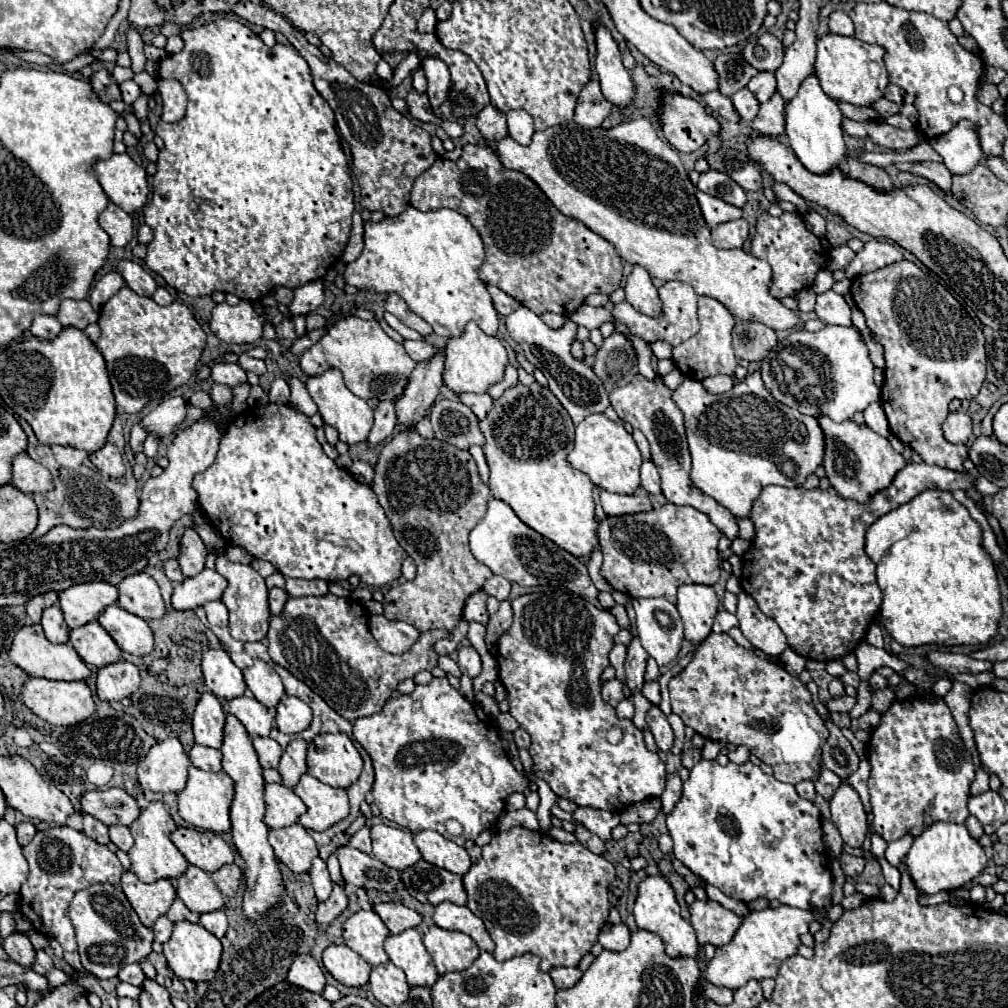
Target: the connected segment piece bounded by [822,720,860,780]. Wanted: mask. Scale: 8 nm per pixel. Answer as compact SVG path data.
M826 720L826 728L830 732L830 738L822 748L822 764L834 774L838 774L842 780L846 780L858 770L860 758L854 752L852 744L844 738L842 730L832 720Z

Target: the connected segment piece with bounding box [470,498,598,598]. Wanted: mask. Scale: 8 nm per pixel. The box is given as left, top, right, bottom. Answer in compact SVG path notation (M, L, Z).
M490 498L486 516L470 532L470 550L474 558L484 562L494 574L504 576L506 580L516 582L520 586L554 584L554 586L564 586L584 598L598 598L598 588L592 584L586 566L570 552L558 548L552 540L540 536L536 530L526 526L514 514L514 510L502 500Z

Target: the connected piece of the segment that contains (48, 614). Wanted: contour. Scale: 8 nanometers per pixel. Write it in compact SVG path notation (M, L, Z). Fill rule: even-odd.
M56 604L44 610L40 624L42 624L44 634L46 634L46 638L48 638L50 642L54 642L54 644L64 644L64 642L68 642L68 632L70 632L70 628L66 626L64 616L62 616L62 612L60 612L60 608L58 608Z

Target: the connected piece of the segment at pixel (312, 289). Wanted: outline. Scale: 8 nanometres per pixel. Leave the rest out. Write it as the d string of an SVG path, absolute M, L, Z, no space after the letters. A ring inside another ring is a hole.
M322 280L308 282L294 290L294 298L288 304L288 318L306 316L308 312L314 312L324 302L324 286Z

